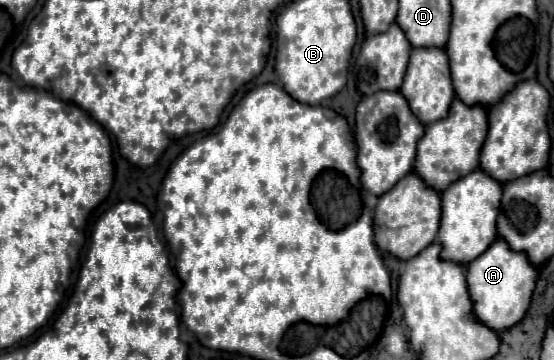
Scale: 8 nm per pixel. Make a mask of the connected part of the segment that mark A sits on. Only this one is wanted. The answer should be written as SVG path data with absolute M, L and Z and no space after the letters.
M496 239L488 251L468 263L468 289L474 303L476 317L494 331L504 331L516 325L530 307L532 291L536 287L538 269L522 251L512 251L504 239Z

